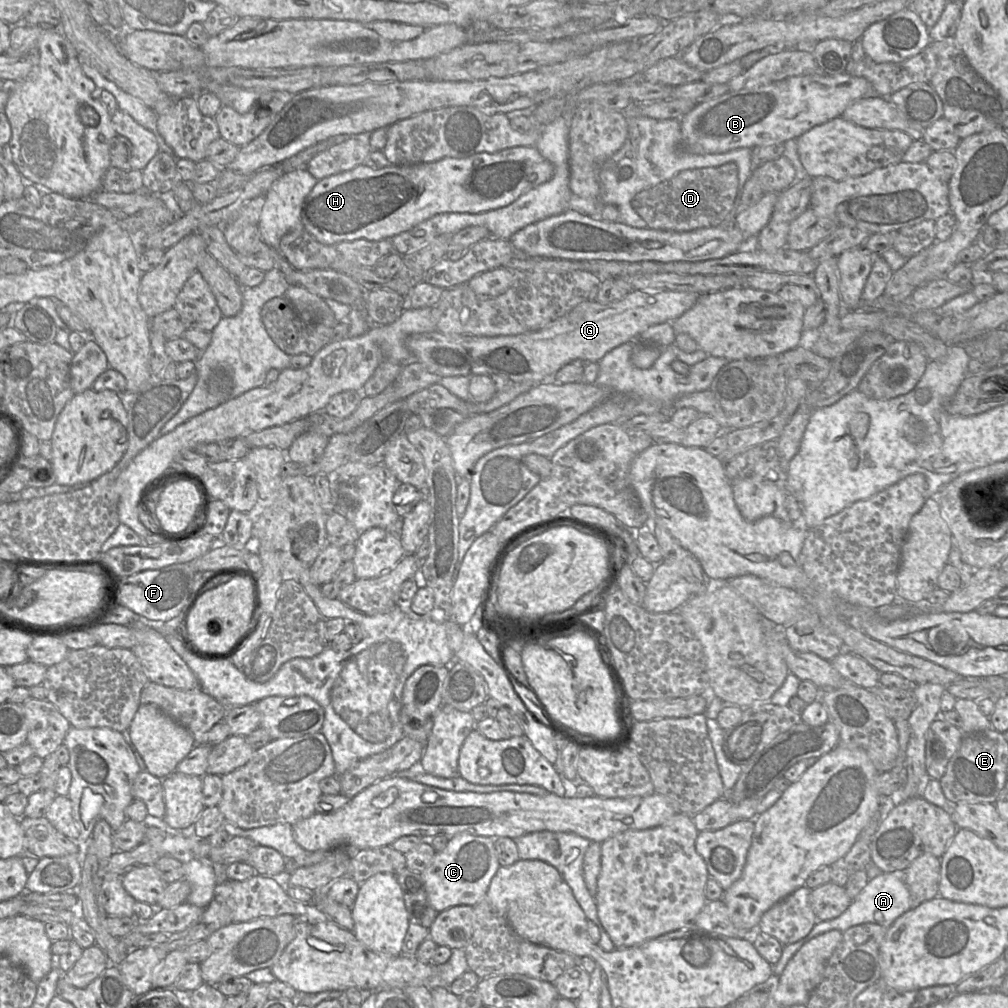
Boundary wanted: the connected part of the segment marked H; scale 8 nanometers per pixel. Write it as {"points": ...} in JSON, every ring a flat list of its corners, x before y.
{"points":[[515,146,495,153,481,152,464,158,445,157,434,162,377,169,361,164,318,180,303,203,302,224,309,234,325,245,358,239,391,241,392,237,438,214,477,214,507,206,522,194,549,181,554,172,554,165,535,146]]}

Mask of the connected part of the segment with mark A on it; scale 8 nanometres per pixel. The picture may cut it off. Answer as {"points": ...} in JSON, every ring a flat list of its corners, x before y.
{"points":[[873,863,869,864,865,868,865,871,869,879,868,884,840,916,831,920,818,921,809,934,803,939,784,946,779,961,773,966,773,980,783,973,789,960,812,938,830,930,845,932,850,927,864,923,876,923,882,927,888,928,898,917,914,907,913,900,903,880,902,874,883,873]]}

